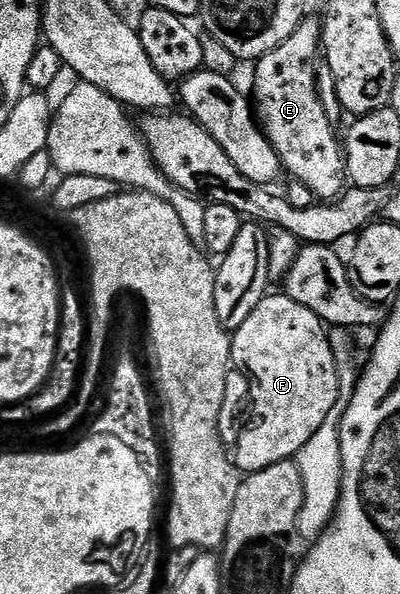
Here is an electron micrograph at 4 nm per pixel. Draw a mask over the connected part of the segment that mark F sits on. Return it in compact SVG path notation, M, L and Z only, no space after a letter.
M285 293L267 294L266 298L252 309L248 321L232 333L230 361L250 378L250 420L238 435L238 444L232 447L235 467L243 473L263 471L268 465L276 465L285 459L293 460L299 449L308 445L312 433L324 425L328 413L336 405L338 396L337 365L329 347L327 328L322 319L292 301Z

